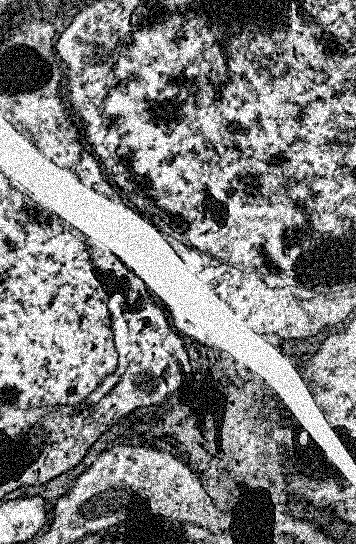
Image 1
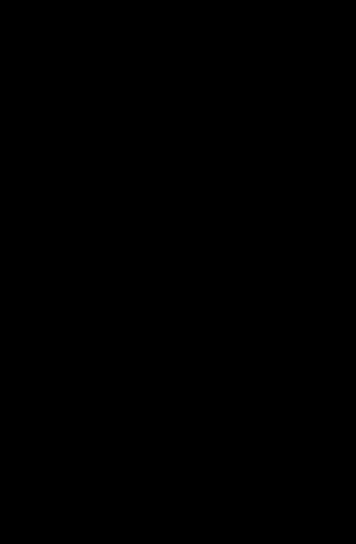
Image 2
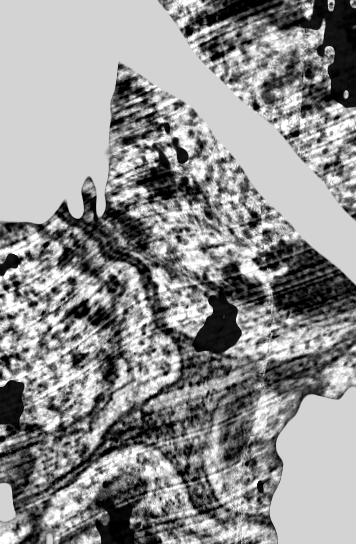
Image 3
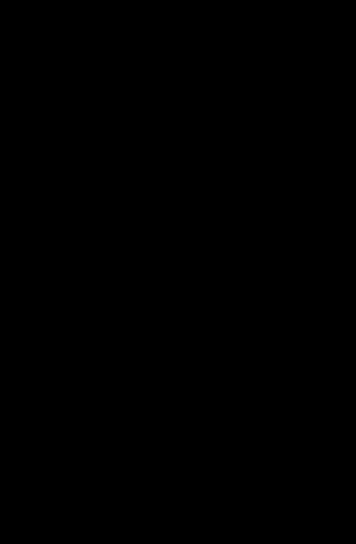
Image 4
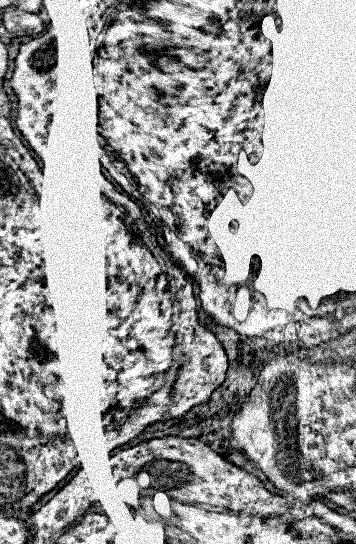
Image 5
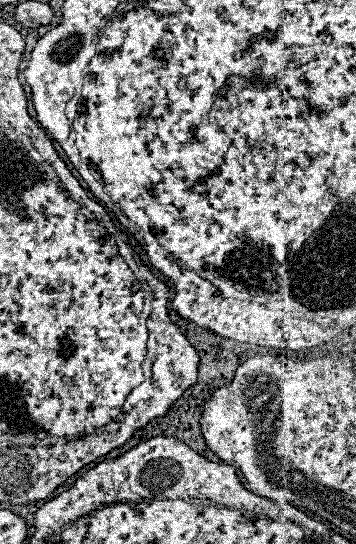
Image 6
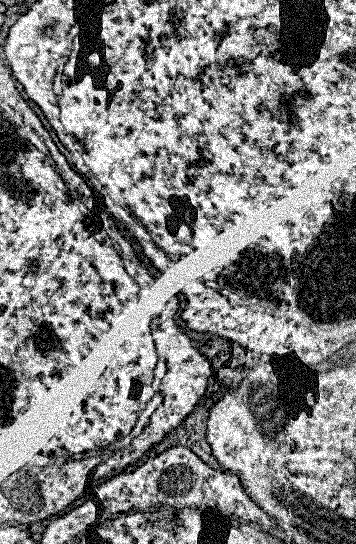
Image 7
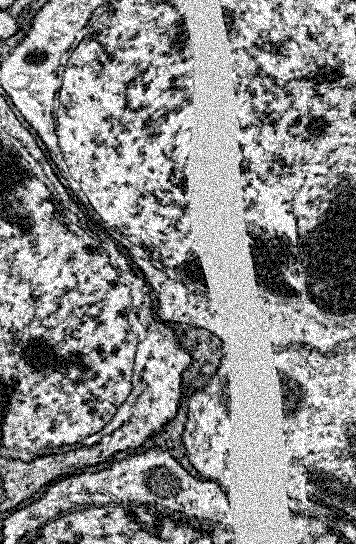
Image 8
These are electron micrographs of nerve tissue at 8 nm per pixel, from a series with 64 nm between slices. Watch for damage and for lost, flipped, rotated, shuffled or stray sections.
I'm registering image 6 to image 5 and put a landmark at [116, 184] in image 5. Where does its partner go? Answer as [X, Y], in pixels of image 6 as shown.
[86, 188]

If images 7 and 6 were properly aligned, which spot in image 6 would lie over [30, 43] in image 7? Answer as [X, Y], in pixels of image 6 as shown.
[47, 68]

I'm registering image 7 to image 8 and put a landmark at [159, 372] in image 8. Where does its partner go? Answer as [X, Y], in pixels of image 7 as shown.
[181, 381]

